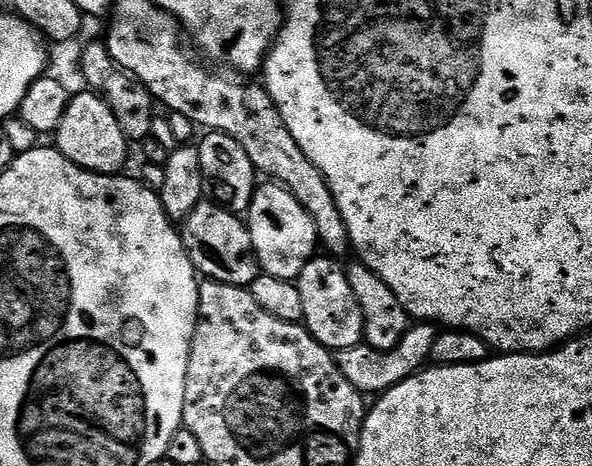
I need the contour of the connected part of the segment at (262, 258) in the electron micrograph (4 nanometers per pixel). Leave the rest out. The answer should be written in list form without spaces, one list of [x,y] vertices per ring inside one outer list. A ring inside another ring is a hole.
[[[275,182],[261,183],[252,196],[252,205],[246,213],[246,223],[254,242],[256,260],[265,276],[295,282],[302,274],[306,262],[310,262],[317,255],[318,241],[314,222],[310,214],[302,210],[302,202],[294,198],[289,188]]]

